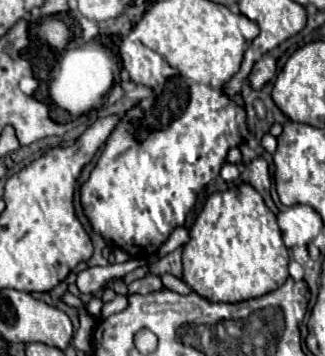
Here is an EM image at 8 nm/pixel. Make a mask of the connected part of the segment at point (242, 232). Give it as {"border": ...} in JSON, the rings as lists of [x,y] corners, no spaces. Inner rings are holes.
{"border":[[[240,182],[224,192],[212,194],[206,200],[204,210],[198,214],[196,222],[190,228],[190,242],[184,246],[182,280],[202,298],[208,298],[214,302],[238,302],[254,296],[264,296],[266,292],[272,292],[274,288],[278,288],[278,284],[284,284],[288,278],[288,260],[290,260],[290,254],[282,242],[276,216],[270,212],[262,196],[250,184]]]}

